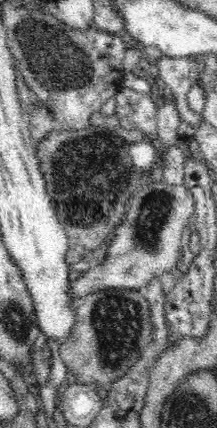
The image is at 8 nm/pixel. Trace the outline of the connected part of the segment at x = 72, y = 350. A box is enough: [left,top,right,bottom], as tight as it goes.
[59,288,152,391]

